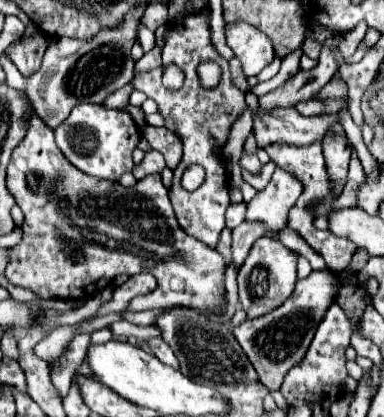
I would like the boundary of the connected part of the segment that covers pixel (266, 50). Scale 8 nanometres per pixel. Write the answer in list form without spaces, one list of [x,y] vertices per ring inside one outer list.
[[[246,21],[226,23],[226,43],[242,61],[244,73],[248,75],[260,73],[274,59],[274,45],[270,37]]]

